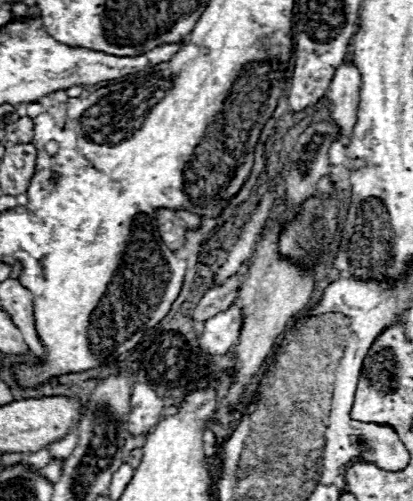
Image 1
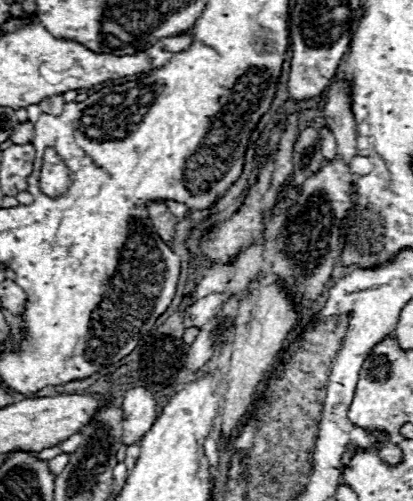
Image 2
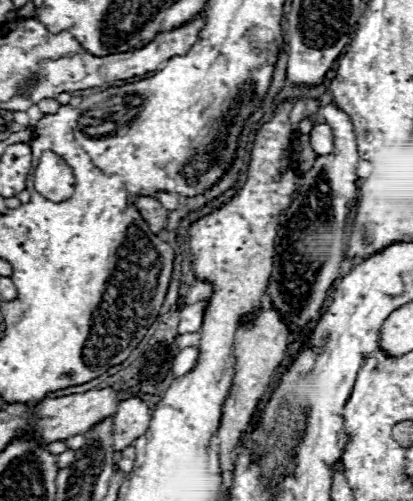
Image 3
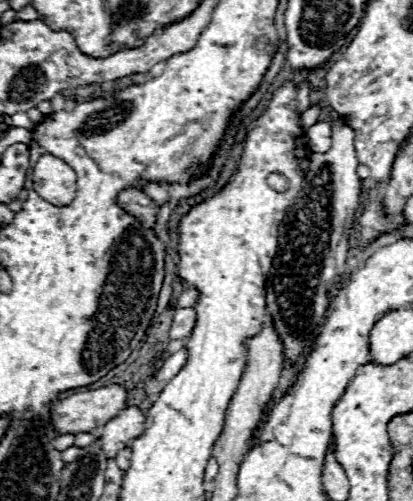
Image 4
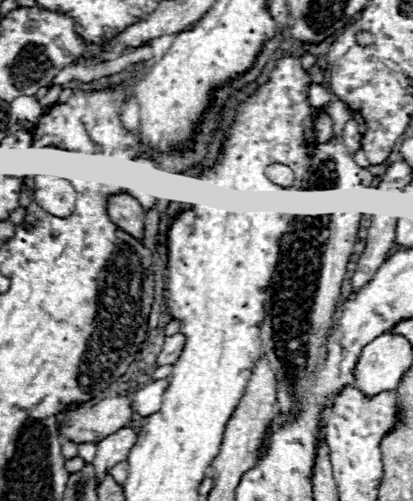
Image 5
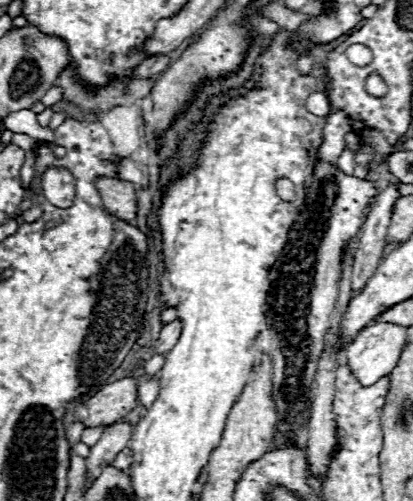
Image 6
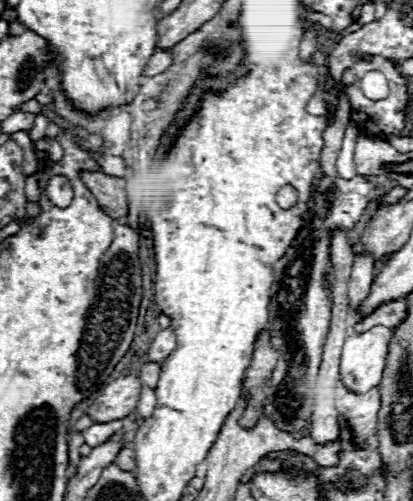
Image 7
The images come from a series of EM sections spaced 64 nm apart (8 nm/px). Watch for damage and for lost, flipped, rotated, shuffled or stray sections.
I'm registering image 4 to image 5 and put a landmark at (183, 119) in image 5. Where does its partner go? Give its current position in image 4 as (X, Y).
(181, 134)

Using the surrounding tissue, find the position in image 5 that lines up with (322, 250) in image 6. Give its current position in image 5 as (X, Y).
(319, 266)

